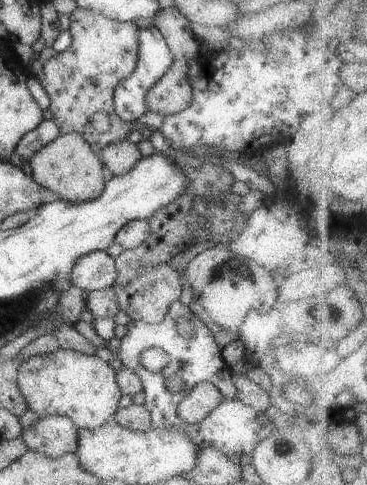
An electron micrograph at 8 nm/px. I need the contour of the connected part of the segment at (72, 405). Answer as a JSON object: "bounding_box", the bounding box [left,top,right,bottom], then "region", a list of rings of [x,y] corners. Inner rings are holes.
{"bounding_box":[16,349,121,430],"region":[[[57,349],[24,360],[18,368],[16,385],[29,411],[40,419],[48,416],[64,416],[78,429],[91,430],[111,421],[121,398],[115,374],[108,362],[94,355],[81,354],[70,349]]]}

